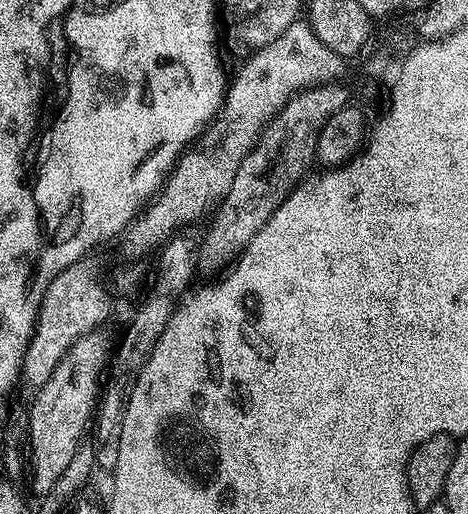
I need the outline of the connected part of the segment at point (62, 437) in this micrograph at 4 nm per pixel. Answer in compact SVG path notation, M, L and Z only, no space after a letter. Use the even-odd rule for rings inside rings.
M100 331L87 333L85 337L80 337L74 347L70 347L67 356L56 369L54 375L50 377L47 384L39 386L35 390L36 398L28 409L30 415L30 439L28 440L27 464L30 466L30 477L32 473L32 489L37 495L52 492L54 483L62 476L62 471L70 464L70 459L74 459L74 451L78 451L81 441L85 440L87 431L94 421L94 414L98 404L98 398L102 392L102 380L100 372L105 372L110 361L110 345L100 334Z

